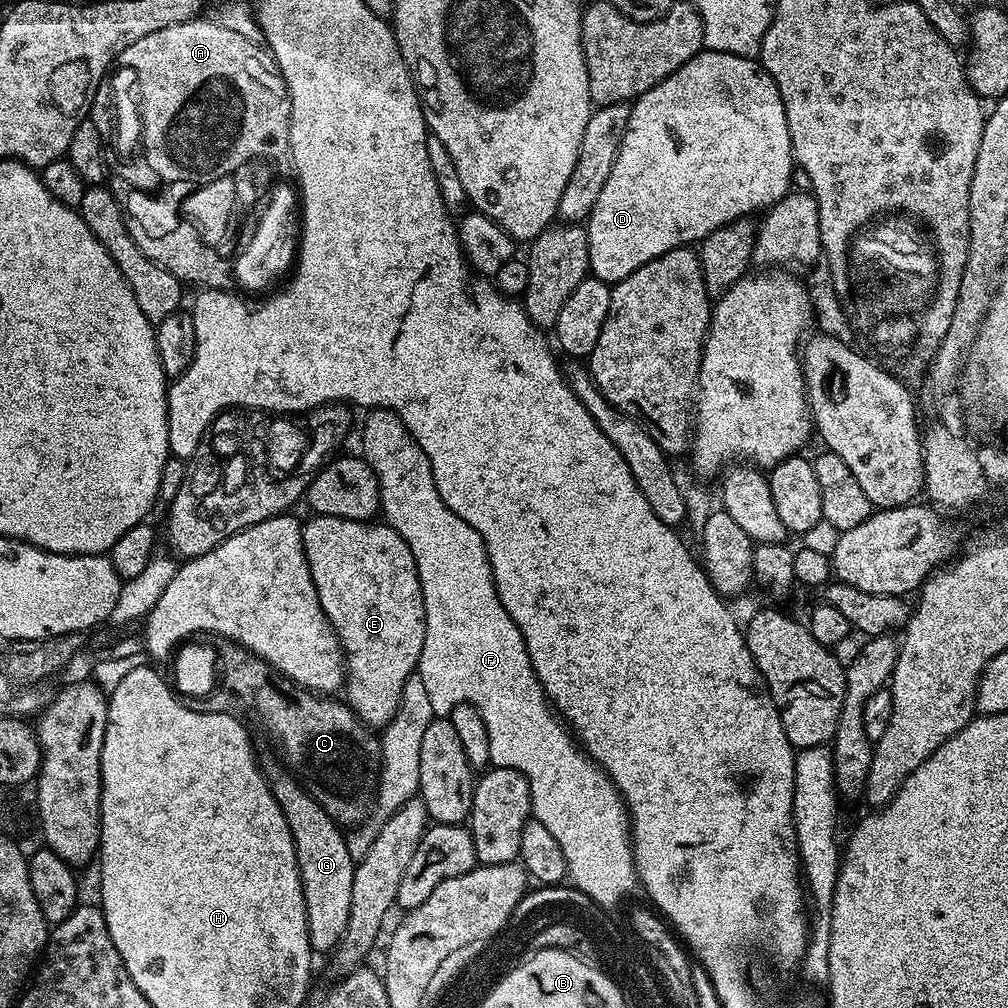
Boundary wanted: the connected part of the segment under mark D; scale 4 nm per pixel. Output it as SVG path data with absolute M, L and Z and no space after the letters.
M700 50L697 56L696 53L689 55L688 61L678 70L674 70L674 74L658 82L658 86L646 90L646 94L636 97L632 104L630 118L626 122L626 134L622 134L622 146L618 150L618 158L614 158L614 170L610 170L610 178L606 178L606 186L602 186L602 194L598 202L594 202L594 210L586 221L588 267L591 275L597 280L604 280L609 286L614 285L622 278L634 274L638 266L646 266L646 262L670 250L699 245L720 227L740 217L751 217L759 208L769 209L793 187L792 168L794 172L790 130L786 126L786 110L782 106L782 98L778 94L774 78L770 78L770 74L760 65L759 59L707 50Z

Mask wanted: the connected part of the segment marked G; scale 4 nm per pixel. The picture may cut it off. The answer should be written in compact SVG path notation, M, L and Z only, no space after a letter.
M285 777L273 779L270 787L286 818L287 826L290 827L291 837L294 838L311 948L318 954L326 951L329 953L340 943L349 922L355 859L348 850L347 837L339 825L318 806L298 780Z

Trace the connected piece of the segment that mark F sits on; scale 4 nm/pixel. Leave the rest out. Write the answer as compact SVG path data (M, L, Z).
M373 408L365 416L368 417L360 432L359 451L380 483L383 523L406 538L406 546L410 546L410 554L414 554L414 566L418 566L422 602L426 610L426 638L422 642L418 673L426 686L434 716L451 717L459 704L474 706L474 710L482 714L486 734L490 734L490 761L497 768L518 770L527 778L532 816L558 814L562 824L568 824L568 832L578 834L578 870L628 868L630 864L636 864L624 798L608 773L578 747L568 725L554 714L548 695L538 682L538 674L534 674L526 642L518 626L514 626L514 618L506 614L506 606L502 606L498 598L483 538L474 526L470 526L470 522L458 518L458 514L442 502L442 494L438 494L438 486L434 482L430 458L410 435L400 415L388 408Z

